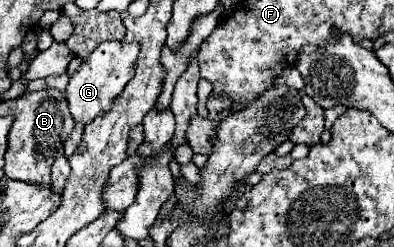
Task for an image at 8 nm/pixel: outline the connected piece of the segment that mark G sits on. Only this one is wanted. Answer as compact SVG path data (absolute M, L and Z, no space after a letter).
M104 41L82 61L78 71L70 77L68 87L64 91L64 95L68 99L68 105L70 105L70 113L74 115L76 121L90 123L98 115L102 115L104 111L110 109L112 101L122 93L124 85L132 79L132 73L134 73L132 69L134 69L138 53L140 53L138 43Z

